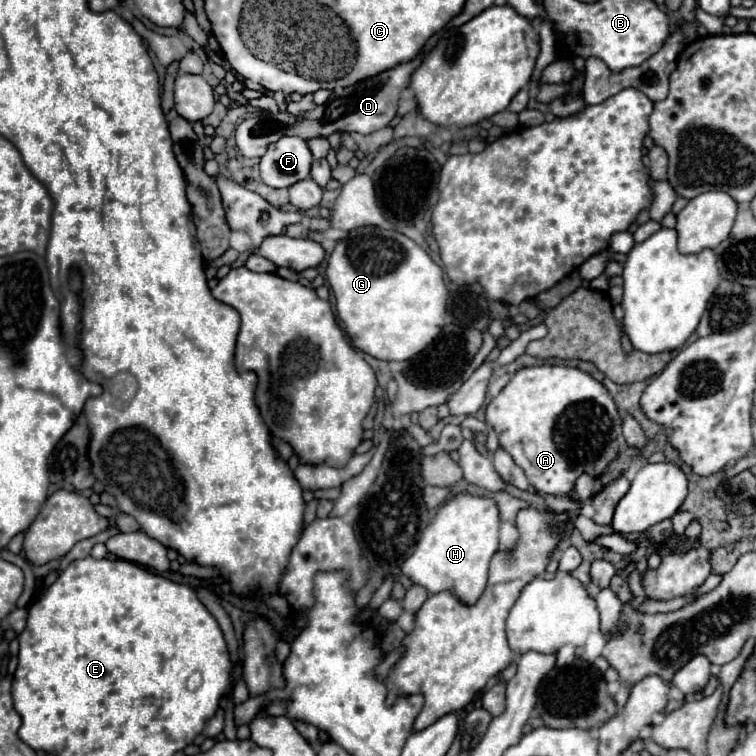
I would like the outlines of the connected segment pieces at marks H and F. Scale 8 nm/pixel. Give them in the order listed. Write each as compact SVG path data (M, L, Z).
M456 496L448 504L444 504L438 514L434 516L432 524L422 530L420 540L416 542L416 548L412 556L408 556L402 564L402 574L412 580L412 584L426 588L428 594L438 594L444 590L452 590L460 602L466 606L476 604L480 594L486 588L488 582L488 564L492 556L498 550L498 528L500 528L500 518L498 518L498 508L490 498L474 498L474 496Z
M282 136L268 146L268 152L260 158L262 182L270 188L290 188L292 184L310 176L312 152L306 140L298 136Z

